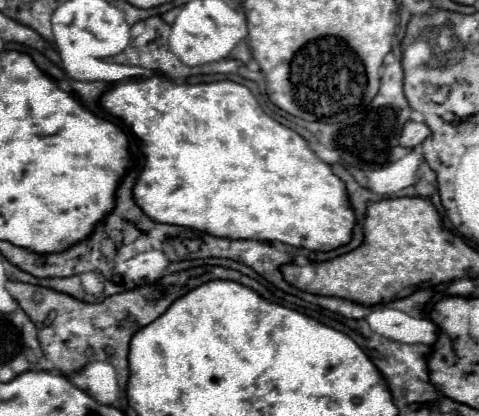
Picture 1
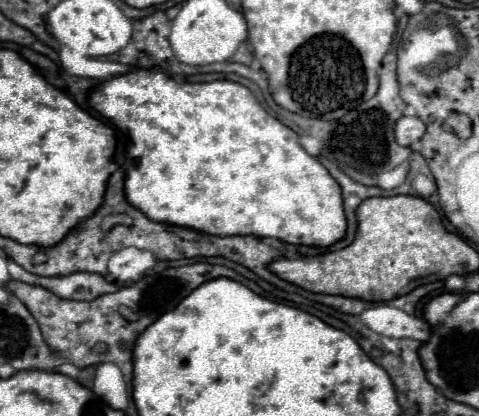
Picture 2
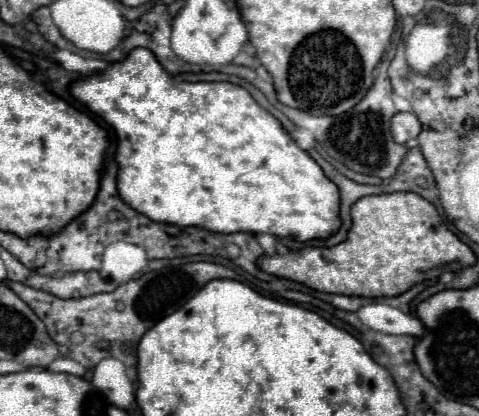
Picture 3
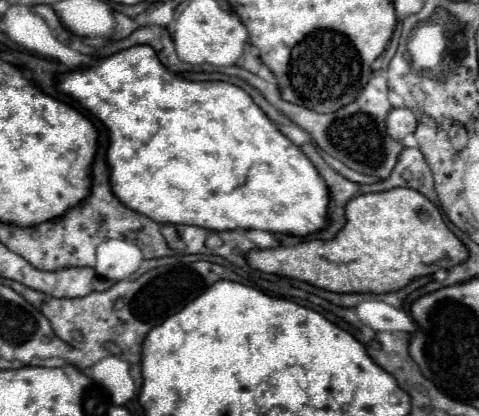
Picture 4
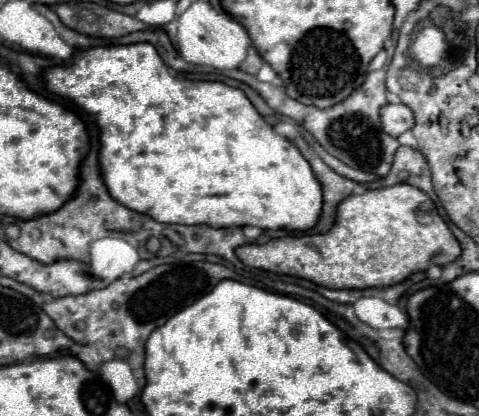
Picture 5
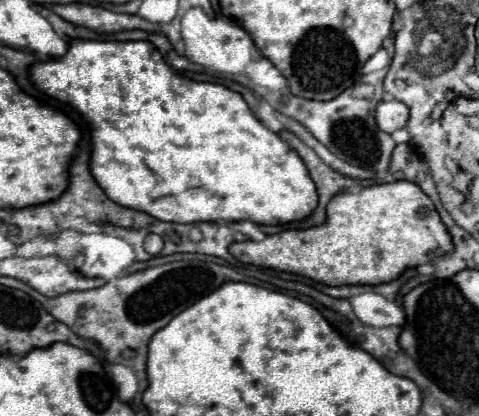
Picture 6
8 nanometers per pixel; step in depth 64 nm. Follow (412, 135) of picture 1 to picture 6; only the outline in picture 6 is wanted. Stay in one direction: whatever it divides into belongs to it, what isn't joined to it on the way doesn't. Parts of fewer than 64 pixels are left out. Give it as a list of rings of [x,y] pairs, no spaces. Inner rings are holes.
[[[392,100],[392,102],[380,102],[376,106],[376,126],[382,130],[382,132],[388,132],[392,134],[394,130],[406,126],[406,120],[408,120],[408,108],[398,102],[398,100]]]

